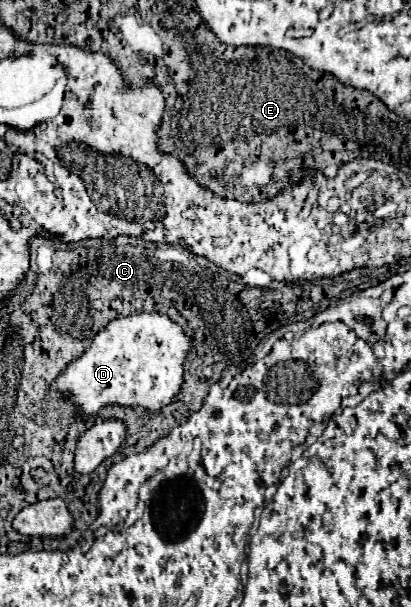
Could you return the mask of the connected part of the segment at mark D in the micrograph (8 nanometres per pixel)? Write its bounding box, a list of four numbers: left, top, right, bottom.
[50,311,192,421]

